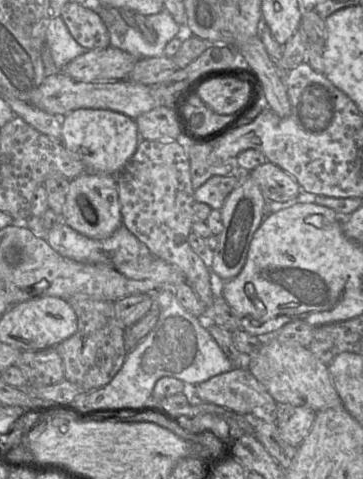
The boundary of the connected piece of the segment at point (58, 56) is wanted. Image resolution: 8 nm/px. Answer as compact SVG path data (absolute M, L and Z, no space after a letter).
M61 17L50 21L46 43L50 50L52 70L57 71L63 71L69 62L87 51L76 42Z

